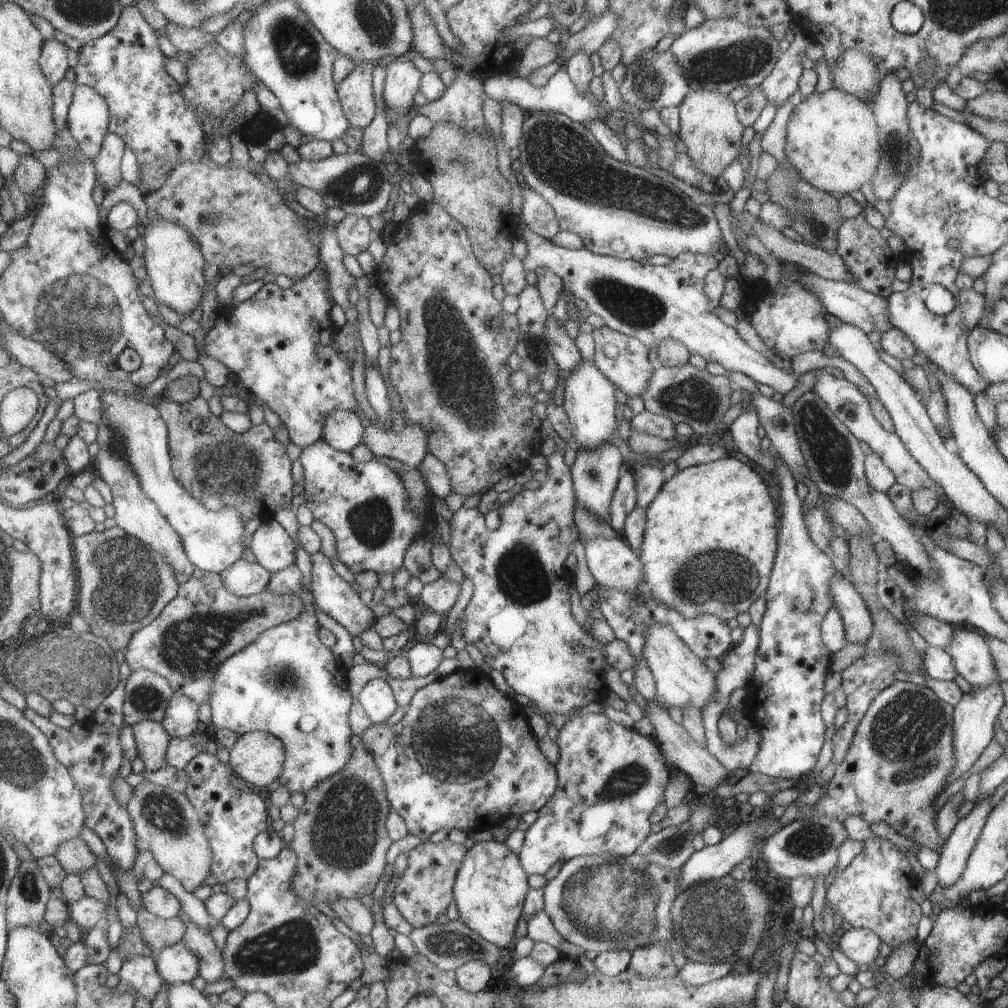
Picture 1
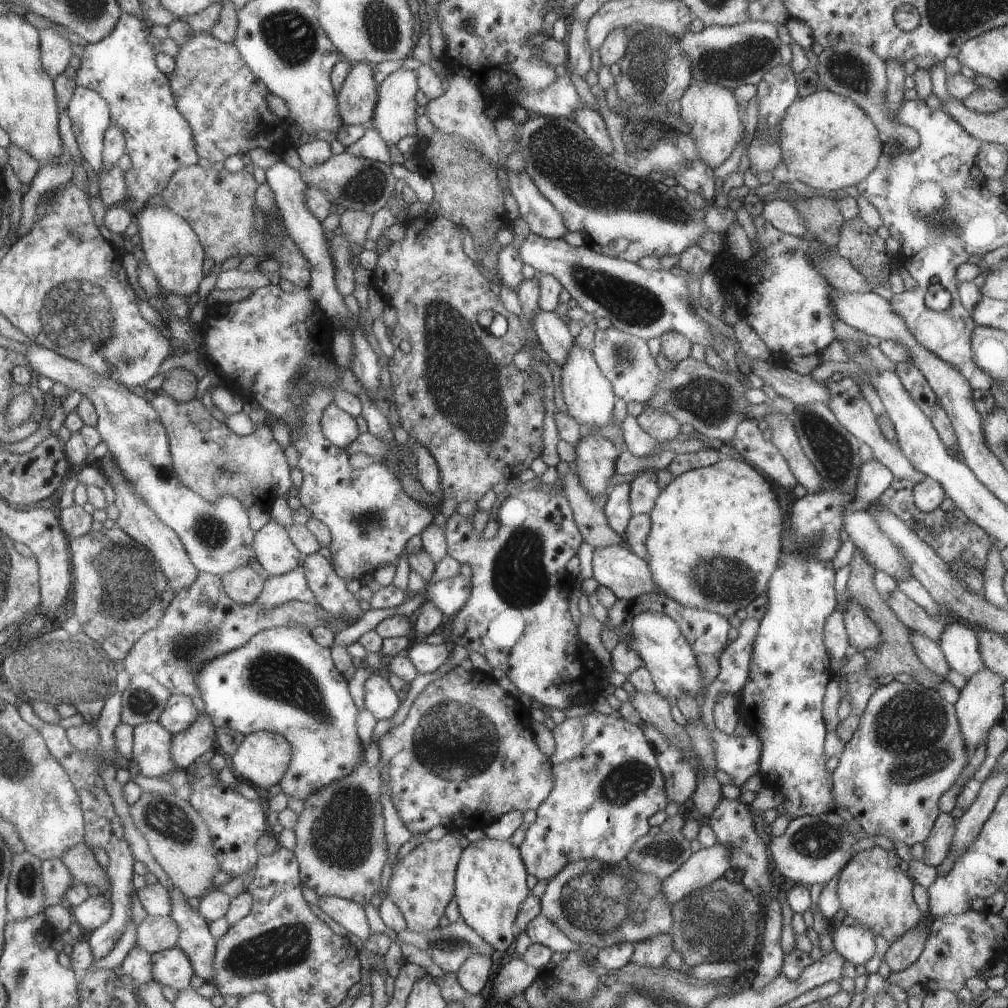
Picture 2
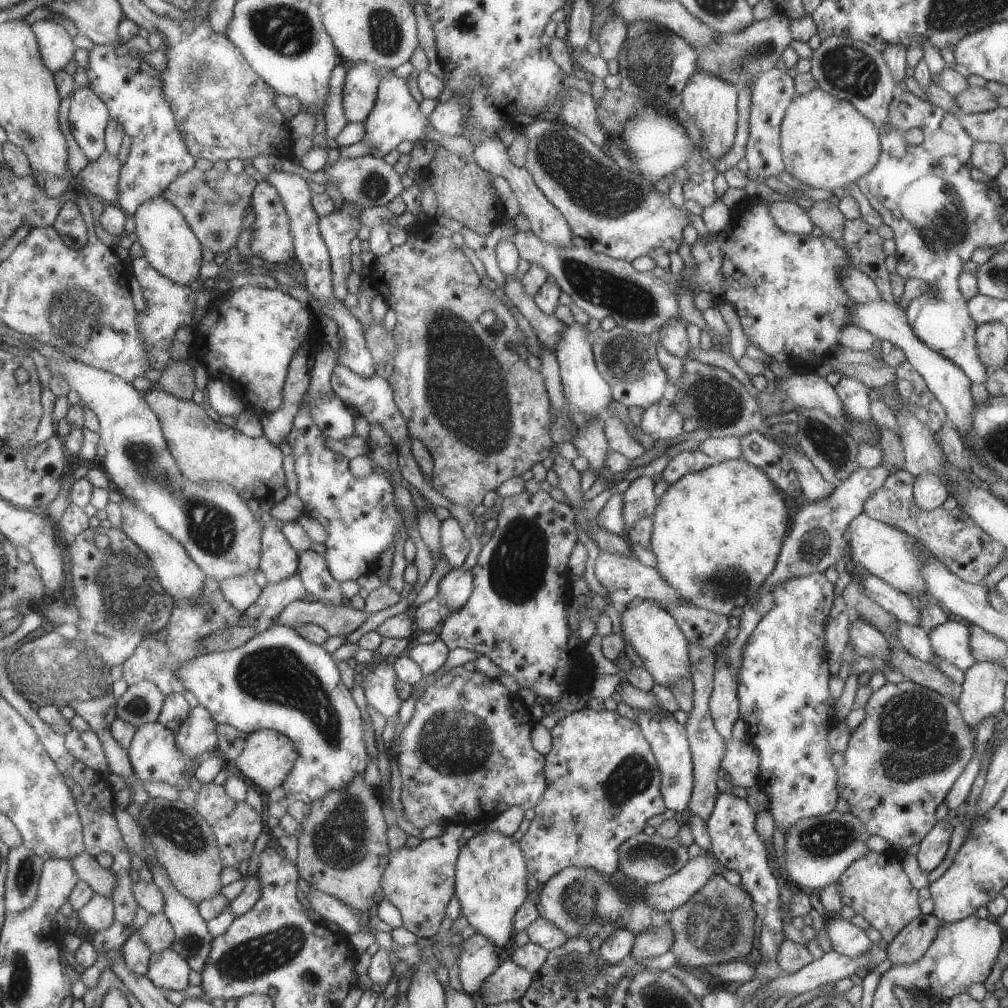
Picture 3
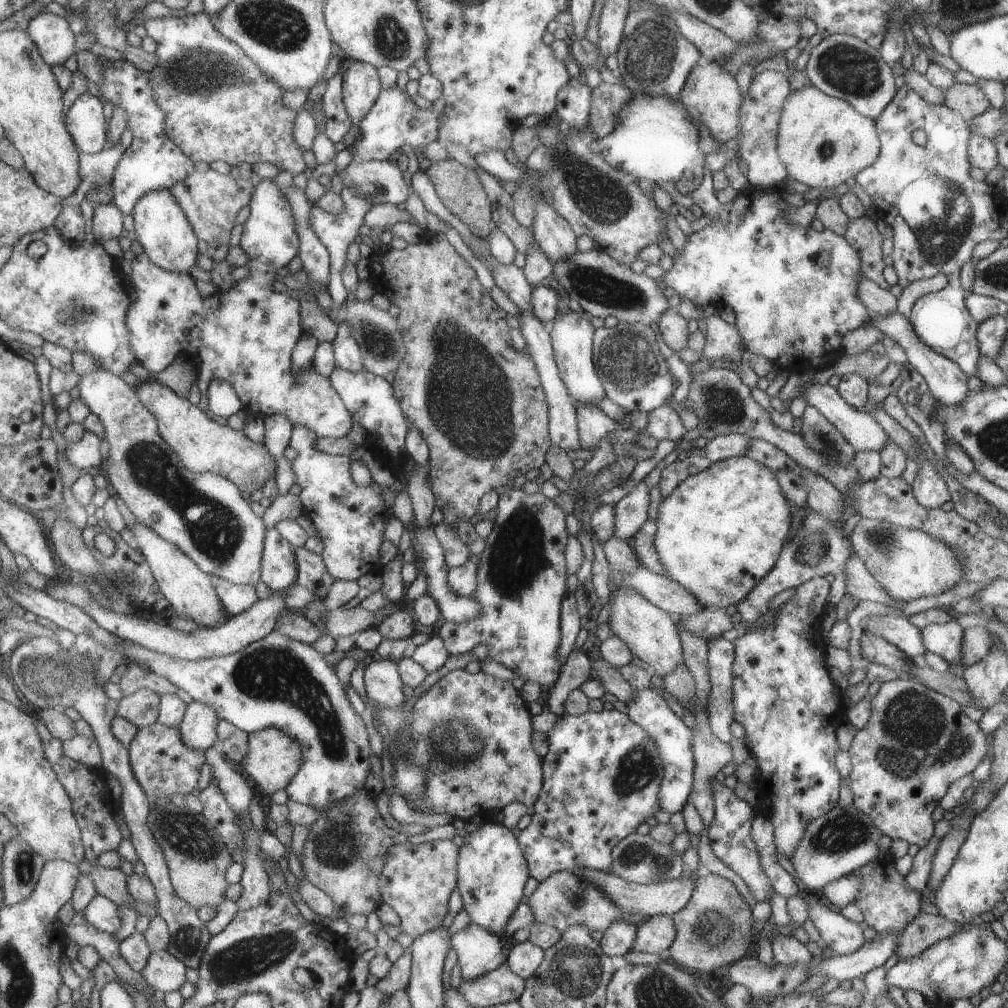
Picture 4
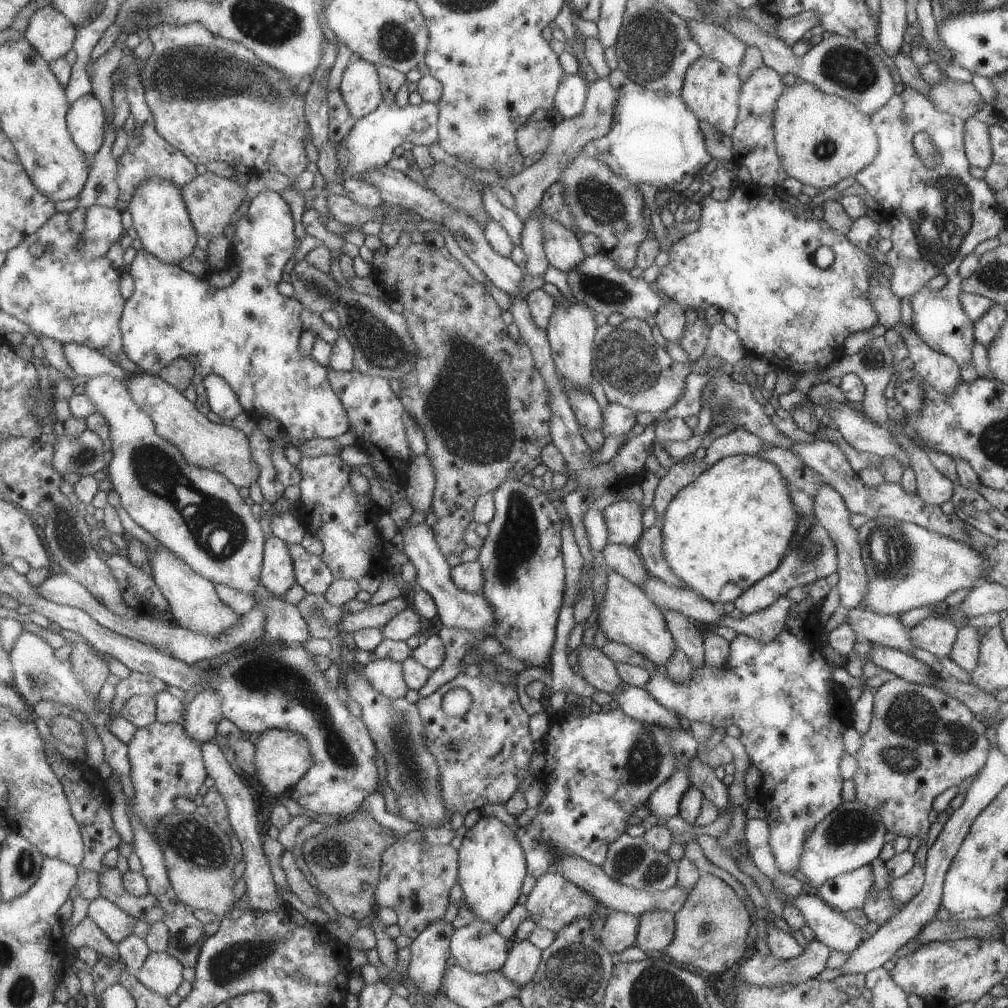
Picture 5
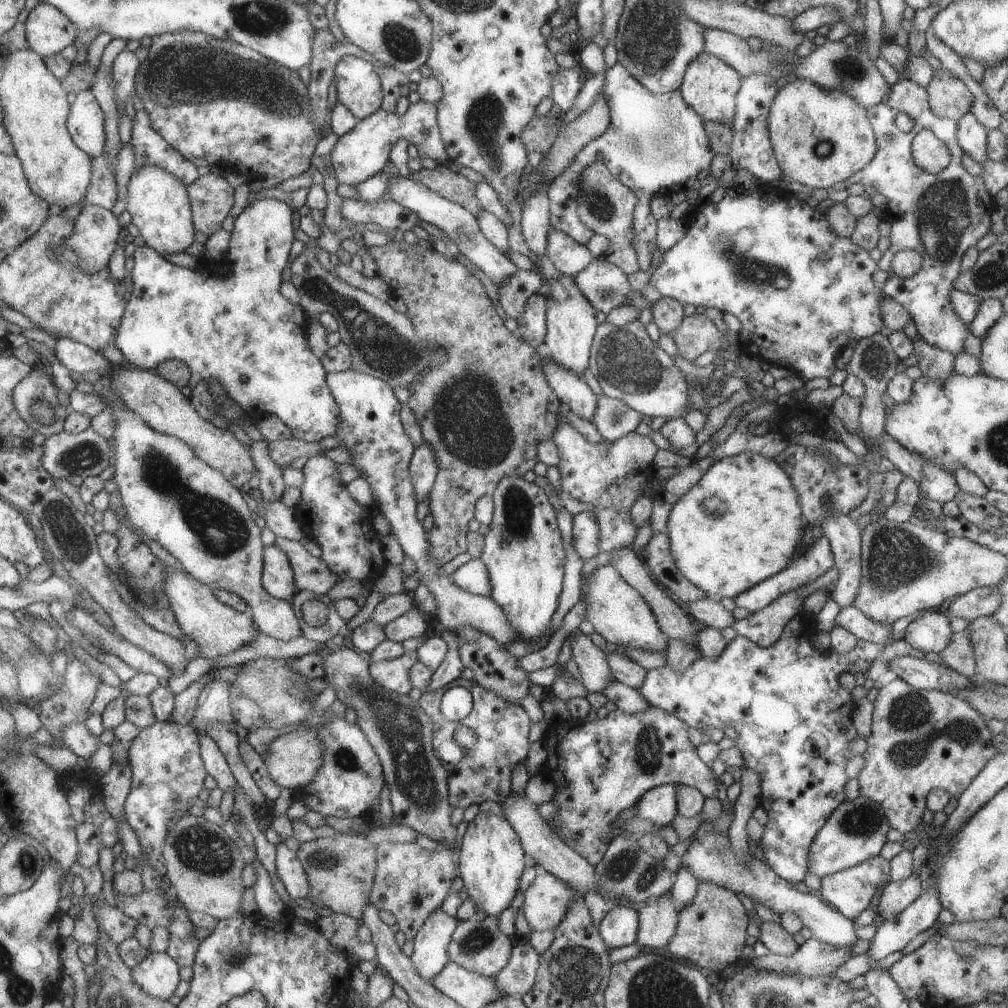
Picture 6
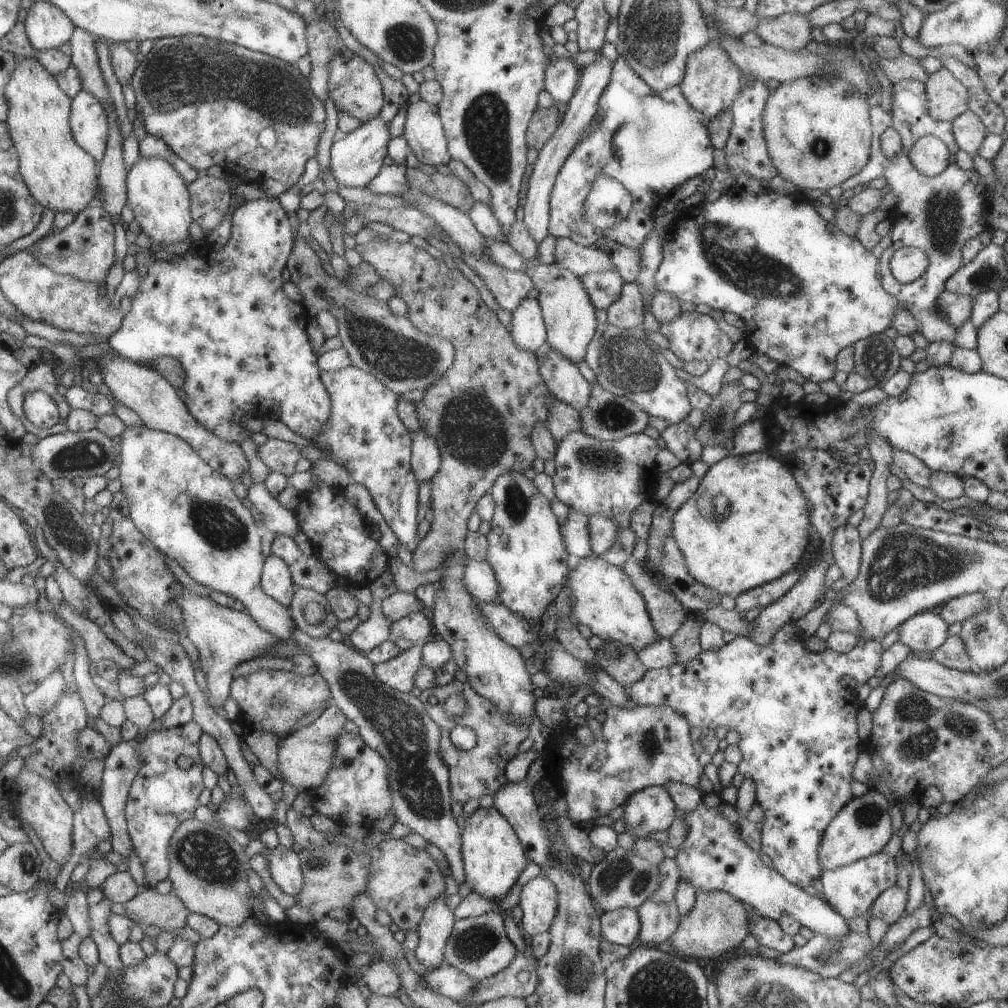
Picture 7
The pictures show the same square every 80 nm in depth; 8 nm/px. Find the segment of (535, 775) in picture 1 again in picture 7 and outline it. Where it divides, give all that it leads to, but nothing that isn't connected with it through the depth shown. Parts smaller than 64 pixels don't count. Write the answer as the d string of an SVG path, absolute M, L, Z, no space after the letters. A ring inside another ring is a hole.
M453 680L444 685L435 685L430 689L422 690L418 696L425 712L440 730L440 757L444 760L449 771L448 783L451 796L462 804L469 798L481 798L482 796L493 796L498 788L501 788L508 780L504 775L504 766L507 761L514 757L519 743L528 736L527 727L517 722L509 723L499 714L499 711L482 696L479 696L470 687L470 684ZM451 695L463 697L466 709L458 717L449 716L441 706L445 699ZM453 726L467 726L473 730L476 743L469 750L459 750L449 741L449 731Z

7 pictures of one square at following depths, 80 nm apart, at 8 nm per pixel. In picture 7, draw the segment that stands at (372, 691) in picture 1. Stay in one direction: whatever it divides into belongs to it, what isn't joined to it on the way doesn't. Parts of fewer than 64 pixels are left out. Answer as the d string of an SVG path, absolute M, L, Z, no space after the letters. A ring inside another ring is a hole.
M412 643L406 650L397 653L397 656L373 665L375 678L389 688L408 693L414 687L415 673L422 665L422 644Z

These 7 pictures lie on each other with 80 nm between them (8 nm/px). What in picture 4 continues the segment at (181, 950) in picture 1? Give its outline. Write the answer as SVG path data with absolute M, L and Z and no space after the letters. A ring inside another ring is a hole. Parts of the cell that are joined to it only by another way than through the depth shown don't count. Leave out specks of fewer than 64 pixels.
M155 951L142 970L148 984L157 992L179 990L187 982L187 965L167 951Z

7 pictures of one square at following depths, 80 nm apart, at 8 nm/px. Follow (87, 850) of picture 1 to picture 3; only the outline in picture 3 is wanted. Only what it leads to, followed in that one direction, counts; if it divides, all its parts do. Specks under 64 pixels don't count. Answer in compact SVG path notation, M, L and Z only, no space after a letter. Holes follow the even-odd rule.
M87 850L81 852L71 862L81 880L88 882L100 894L112 898L118 887L118 878L113 869L101 866L97 858Z

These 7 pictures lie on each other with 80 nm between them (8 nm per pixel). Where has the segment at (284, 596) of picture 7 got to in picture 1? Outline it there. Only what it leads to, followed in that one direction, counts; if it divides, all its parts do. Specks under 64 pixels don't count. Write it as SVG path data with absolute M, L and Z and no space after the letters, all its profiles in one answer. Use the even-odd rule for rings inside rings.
M275 519L262 522L249 543L256 562L270 573L288 567L296 559L294 540Z

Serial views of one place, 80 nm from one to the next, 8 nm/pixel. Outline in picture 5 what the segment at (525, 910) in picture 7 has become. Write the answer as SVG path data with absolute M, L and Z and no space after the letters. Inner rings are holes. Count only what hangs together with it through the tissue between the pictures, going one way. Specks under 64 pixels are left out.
M547 870L536 878L523 906L528 912L529 920L532 920L536 927L556 933L565 924L569 924L570 920L580 916L586 916L592 922L591 912L595 902L597 901L592 896L583 893L580 888L566 881L559 873Z

